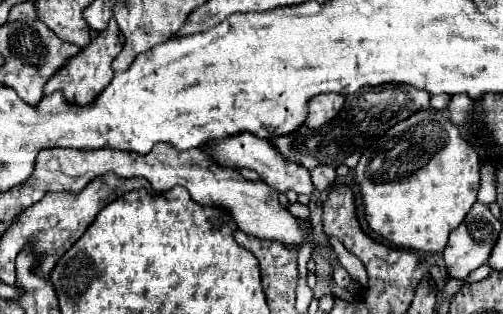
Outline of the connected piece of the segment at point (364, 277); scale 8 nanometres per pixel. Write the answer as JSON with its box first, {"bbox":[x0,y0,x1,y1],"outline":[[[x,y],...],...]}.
{"bbox":[329,237,368,287],"outline":[[[330,237],[329,242],[338,255],[340,264],[347,270],[353,280],[359,282],[362,287],[368,283],[368,274],[362,262],[351,254],[337,238]]]}

